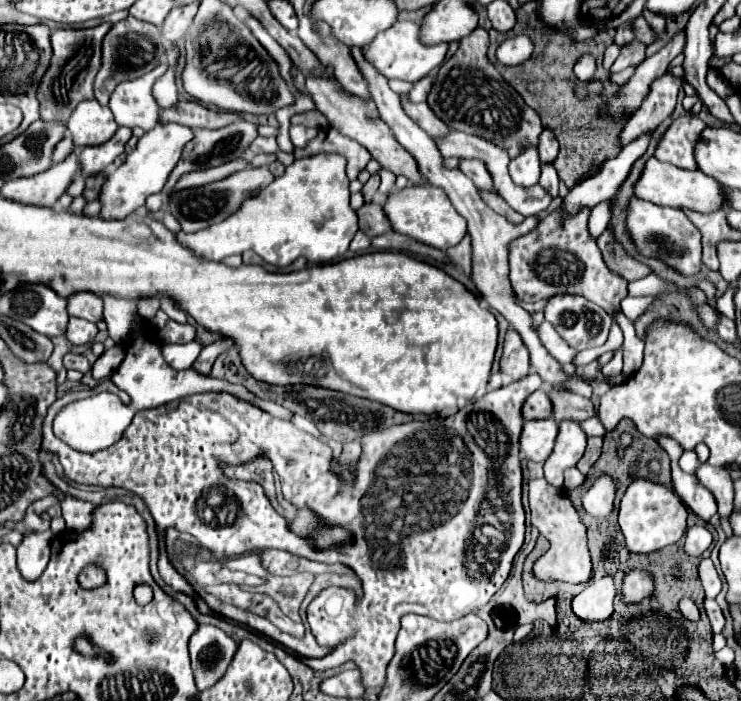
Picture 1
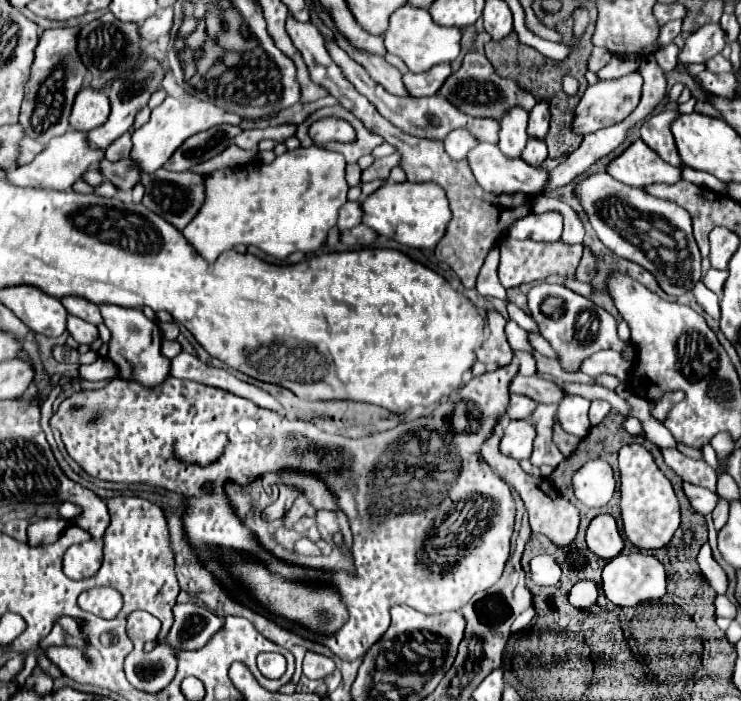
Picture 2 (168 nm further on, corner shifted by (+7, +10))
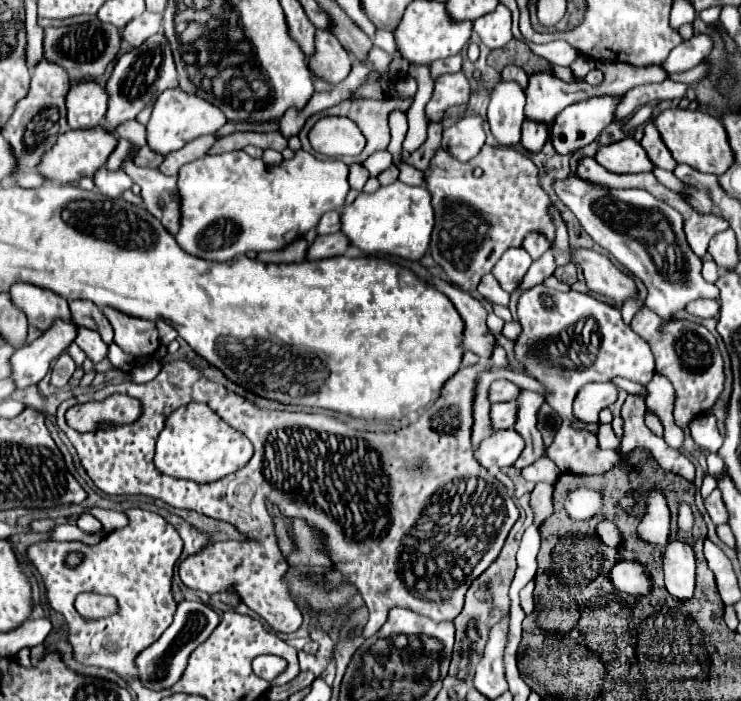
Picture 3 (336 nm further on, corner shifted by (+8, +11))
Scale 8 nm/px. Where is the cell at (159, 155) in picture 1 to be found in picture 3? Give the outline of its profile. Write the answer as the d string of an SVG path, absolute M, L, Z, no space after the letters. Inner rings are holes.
M174 88L174 90L166 90L166 92L162 92L162 96L158 96L152 116L148 120L148 126L146 126L146 132L148 132L146 140L148 140L148 146L152 152L166 156L174 150L180 150L184 144L188 144L190 140L194 140L202 134L220 130L226 122L228 120L218 106L214 106L194 94L186 94L180 88Z

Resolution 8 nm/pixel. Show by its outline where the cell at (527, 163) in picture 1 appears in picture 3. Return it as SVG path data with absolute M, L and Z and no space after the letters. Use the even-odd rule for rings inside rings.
M500 82L492 88L490 106L488 106L488 122L492 136L500 146L516 146L520 144L520 128L524 122L524 90L514 82Z

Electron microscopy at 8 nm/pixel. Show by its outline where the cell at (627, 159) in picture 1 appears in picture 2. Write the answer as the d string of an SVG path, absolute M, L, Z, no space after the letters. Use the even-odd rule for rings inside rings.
M549 211L543 215L529 215L521 221L515 221L509 229L511 239L531 239L539 243L551 243L561 237L563 219L559 213Z

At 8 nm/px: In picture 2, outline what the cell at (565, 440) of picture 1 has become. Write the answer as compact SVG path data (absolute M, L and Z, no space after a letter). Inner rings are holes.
M567 395L563 397L563 401L559 401L559 411L557 411L557 419L561 423L561 427L575 435L575 437L585 437L589 433L589 405L591 401L579 395Z

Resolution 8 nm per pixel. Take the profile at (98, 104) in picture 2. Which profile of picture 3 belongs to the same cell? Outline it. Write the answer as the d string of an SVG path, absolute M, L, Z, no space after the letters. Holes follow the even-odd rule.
M86 80L72 84L66 96L70 128L98 126L104 120L106 102L108 102L108 94L98 82Z

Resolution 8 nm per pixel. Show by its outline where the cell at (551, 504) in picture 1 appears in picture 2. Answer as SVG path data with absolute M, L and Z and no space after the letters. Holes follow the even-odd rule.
M503 419L497 421L497 425L495 425L495 429L493 429L493 435L491 435L491 437L483 443L483 447L481 447L481 457L483 457L483 461L485 461L507 485L511 485L511 487L517 491L517 495L523 499L525 509L527 509L527 513L529 513L529 523L531 523L531 531L533 531L533 533L543 533L543 535L547 535L555 545L561 545L561 547L573 543L573 539L575 539L575 535L577 535L577 531L579 531L579 511L575 509L575 505L569 503L567 499L563 499L563 497L557 493L557 489L551 485L549 479L543 479L543 481L541 481L541 479L537 479L537 477L531 477L531 475L527 475L527 473L519 467L519 463L517 463L515 459L499 455L499 441L501 441L501 437L503 437Z

